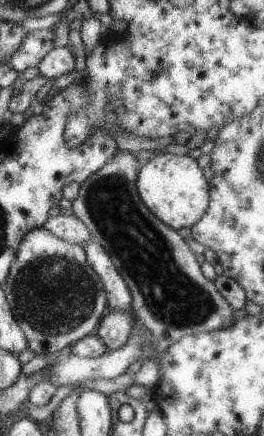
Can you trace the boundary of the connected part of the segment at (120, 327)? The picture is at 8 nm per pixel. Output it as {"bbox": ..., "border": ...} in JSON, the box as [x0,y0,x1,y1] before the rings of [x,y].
{"bbox":[95,311,135,352],"border":[[[107,311],[96,327],[95,334],[108,351],[112,352],[125,345],[134,323],[135,317],[131,312]]]}

